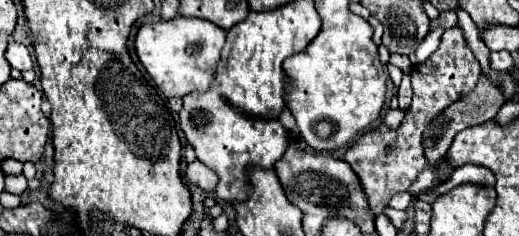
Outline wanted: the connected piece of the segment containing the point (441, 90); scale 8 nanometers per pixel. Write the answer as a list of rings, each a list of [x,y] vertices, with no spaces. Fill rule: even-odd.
[[[454,26],[454,28],[446,30],[442,34],[438,50],[426,62],[416,64],[410,70],[414,96],[412,96],[410,108],[404,112],[404,122],[396,130],[390,130],[384,124],[380,124],[376,130],[362,134],[360,140],[352,148],[348,148],[344,160],[358,174],[358,178],[364,186],[364,192],[368,196],[370,210],[374,214],[382,214],[382,210],[388,206],[390,198],[398,192],[410,190],[410,186],[416,182],[418,174],[428,168],[424,148],[422,148],[422,134],[424,134],[426,126],[438,114],[442,114],[446,108],[450,108],[456,100],[470,94],[476,88],[480,74],[482,74],[482,68],[480,68],[478,60],[474,58],[472,50],[468,48],[462,28]]]

